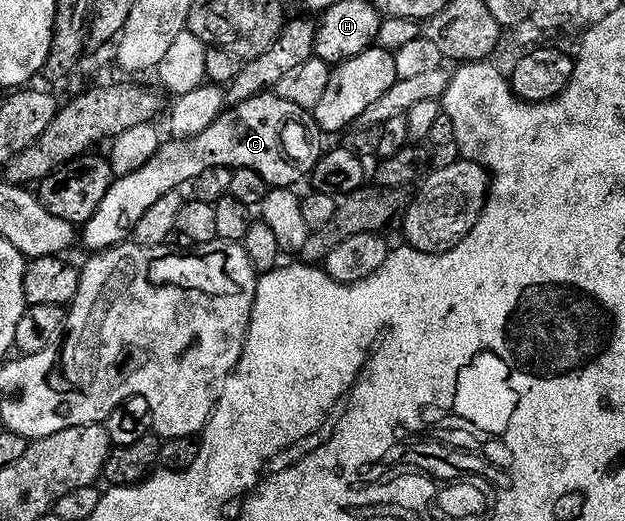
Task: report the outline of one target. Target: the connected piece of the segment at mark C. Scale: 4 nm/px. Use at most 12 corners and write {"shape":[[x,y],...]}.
{"shape":[[267,92],[115,177],[80,230],[90,252],[207,168],[252,168],[271,188],[324,153],[313,113]]}

